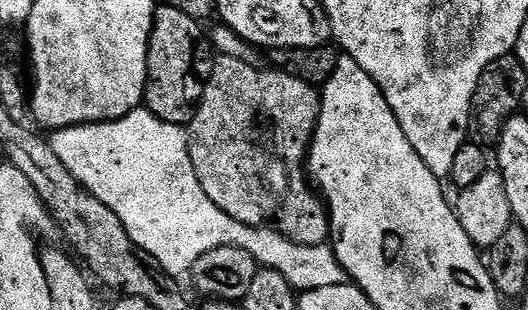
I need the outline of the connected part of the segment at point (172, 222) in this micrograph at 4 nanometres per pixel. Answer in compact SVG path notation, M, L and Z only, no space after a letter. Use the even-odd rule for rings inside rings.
M137 109L121 119L109 119L107 123L62 127L51 132L50 142L53 147L62 149L60 159L67 163L76 180L85 184L92 195L102 201L102 205L106 205L115 213L118 221L122 221L126 233L136 242L137 248L149 260L156 259L155 266L165 276L187 276L194 261L198 261L198 257L202 257L207 251L233 246L249 251L261 268L282 273L288 284L300 293L310 289L326 289L345 282L344 270L331 246L322 243L300 245L282 233L276 232L275 235L272 231L262 231L259 226L249 227L236 223L234 217L228 216L218 205L214 205L210 197L203 192L195 175L194 165L191 164L187 130L175 123L162 121L153 111Z

